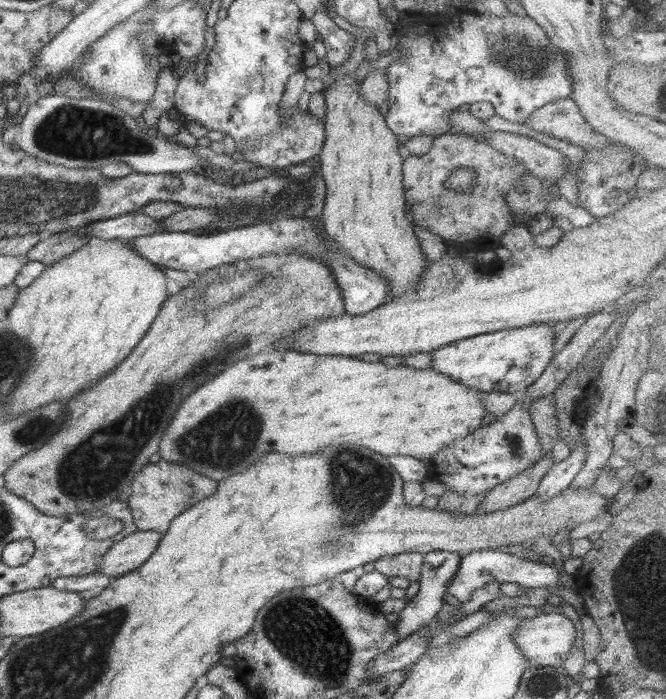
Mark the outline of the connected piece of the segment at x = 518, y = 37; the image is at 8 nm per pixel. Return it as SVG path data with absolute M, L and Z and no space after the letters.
M459 7L456 13L436 18L436 22L450 25L449 34L446 28L442 28L438 40L430 31L432 20L426 18L426 22L428 26L422 25L401 35L398 46L402 53L385 70L389 80L389 110L385 113L385 121L394 134L410 137L443 135L449 130L449 114L452 110L474 102L490 102L498 116L523 124L541 106L571 96L572 83L568 76L566 55L551 44L545 30L529 16L509 13L496 18L496 15L485 12L474 15L464 7Z

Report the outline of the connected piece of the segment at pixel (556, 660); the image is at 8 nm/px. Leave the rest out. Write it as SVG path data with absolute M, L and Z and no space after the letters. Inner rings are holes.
M541 613L533 618L523 618L511 634L516 646L528 658L530 665L561 667L568 657L576 638L576 626L563 613Z

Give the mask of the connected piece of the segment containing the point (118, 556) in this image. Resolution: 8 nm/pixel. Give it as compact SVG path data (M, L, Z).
M136 531L115 542L99 562L96 573L119 577L140 568L157 549L163 533Z

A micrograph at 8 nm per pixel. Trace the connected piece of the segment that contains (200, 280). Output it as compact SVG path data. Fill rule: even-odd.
M286 251L280 255L268 254L259 258L237 261L230 265L221 265L193 275L193 279L190 285L167 298L145 337L132 349L120 366L100 379L98 383L91 384L83 392L64 402L66 410L64 426L40 448L28 451L12 463L12 466L3 474L5 480L3 487L6 490L27 500L36 507L36 510L50 517L99 512L98 508L104 508L106 504L110 504L102 500L118 498L130 486L134 474L150 463L150 456L159 449L162 435L174 416L174 410L182 404L182 400L190 392L194 392L200 384L204 384L218 372L226 370L226 366L269 349L281 338L293 334L303 326L308 326L309 322L329 316L338 317L345 313L344 297L330 267L316 257L306 257L294 251ZM246 270L260 270L264 274L264 279L242 297L238 297L238 300L228 301L206 312L196 311L198 306L196 298L202 296L204 286L218 279L228 279L228 276L236 272L246 272Z

